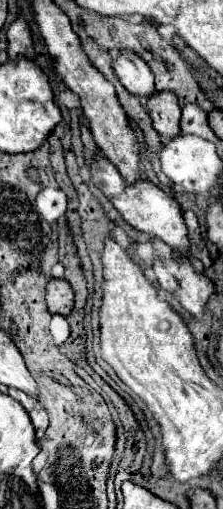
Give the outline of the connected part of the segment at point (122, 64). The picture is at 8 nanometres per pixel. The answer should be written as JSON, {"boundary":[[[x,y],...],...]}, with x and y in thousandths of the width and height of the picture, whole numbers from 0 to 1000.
{"boundary":[[[538,100],[538,108],[502,120],[502,136],[538,163],[628,194],[655,194],[691,179],[691,147],[601,100]]]}

